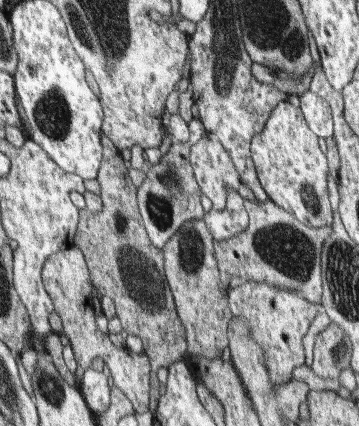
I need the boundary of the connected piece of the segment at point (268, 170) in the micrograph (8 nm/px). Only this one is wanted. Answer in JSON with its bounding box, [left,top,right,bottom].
[251,99,327,225]

